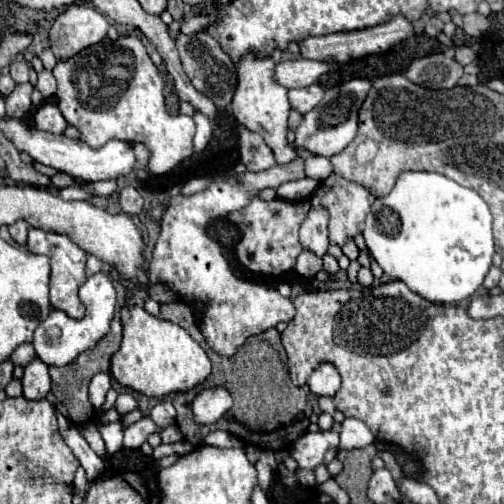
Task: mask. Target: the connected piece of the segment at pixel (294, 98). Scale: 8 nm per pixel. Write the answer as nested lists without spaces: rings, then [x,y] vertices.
[[[318,83],[302,89],[288,89],[290,105],[300,113],[308,113],[310,109],[314,109],[314,105],[318,105],[322,97],[324,97],[324,89]]]

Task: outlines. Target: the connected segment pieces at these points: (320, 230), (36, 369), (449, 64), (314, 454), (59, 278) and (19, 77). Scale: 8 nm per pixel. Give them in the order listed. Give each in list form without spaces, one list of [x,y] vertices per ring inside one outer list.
[[[312,209],[300,227],[300,243],[304,249],[324,257],[328,251],[328,217],[324,209]]]
[[[34,359],[30,365],[24,367],[24,377],[22,377],[22,397],[28,401],[38,401],[44,399],[50,393],[50,375],[48,367],[40,361]]]
[[[432,53],[414,59],[404,75],[426,89],[452,89],[462,73],[462,65],[456,59],[448,59],[442,53]]]
[[[314,431],[304,433],[292,445],[292,457],[298,461],[298,467],[304,471],[312,471],[322,463],[324,453],[330,447],[338,447],[338,433],[332,431]]]
[[[30,229],[28,231],[28,251],[32,253],[42,253],[50,259],[52,273],[50,273],[50,303],[54,309],[60,309],[68,313],[72,319],[82,319],[84,317],[84,305],[78,299],[78,289],[86,281],[86,253],[70,241],[68,235],[58,235],[58,233],[46,233],[42,229]]]
[[[14,59],[10,63],[10,75],[16,83],[26,83],[28,81],[28,69],[30,69],[30,65],[24,59]]]

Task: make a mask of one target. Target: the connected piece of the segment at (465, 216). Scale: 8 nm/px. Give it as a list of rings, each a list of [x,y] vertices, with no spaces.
[[[428,171],[400,173],[394,189],[386,197],[376,199],[366,221],[364,239],[370,255],[386,275],[404,281],[414,293],[426,297],[432,303],[460,303],[470,299],[482,287],[494,257],[492,215],[488,203],[474,189],[462,187],[440,173]]]

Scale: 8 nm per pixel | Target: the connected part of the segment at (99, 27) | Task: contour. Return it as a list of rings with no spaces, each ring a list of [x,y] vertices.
[[[88,3],[70,5],[50,29],[50,47],[56,59],[70,59],[74,53],[96,45],[108,33],[108,19]]]

